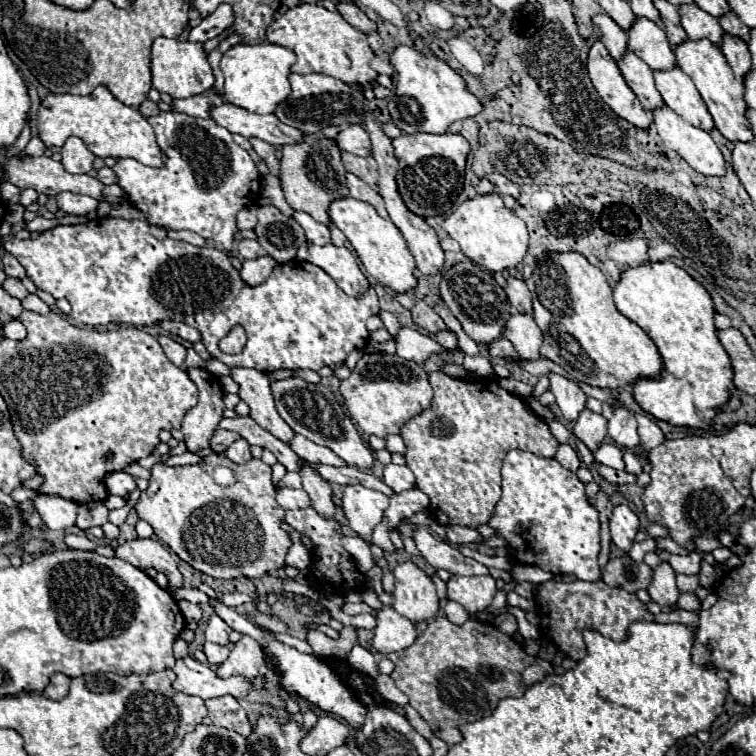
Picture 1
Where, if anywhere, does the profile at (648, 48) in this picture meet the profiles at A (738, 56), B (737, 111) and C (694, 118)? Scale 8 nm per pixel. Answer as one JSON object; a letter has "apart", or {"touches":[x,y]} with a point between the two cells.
{"A":"apart","B":{"touches":[674,55]},"C":{"touches":[664,69]}}

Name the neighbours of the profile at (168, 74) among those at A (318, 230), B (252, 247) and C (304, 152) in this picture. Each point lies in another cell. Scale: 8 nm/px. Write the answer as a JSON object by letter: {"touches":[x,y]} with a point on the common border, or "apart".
{"A":"apart","B":"apart","C":"apart"}

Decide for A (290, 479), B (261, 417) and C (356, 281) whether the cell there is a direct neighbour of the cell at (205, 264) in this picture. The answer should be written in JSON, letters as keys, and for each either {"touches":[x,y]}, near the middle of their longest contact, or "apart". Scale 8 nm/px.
{"A":"apart","B":{"touches":[250,368]},"C":{"touches":[331,278]}}

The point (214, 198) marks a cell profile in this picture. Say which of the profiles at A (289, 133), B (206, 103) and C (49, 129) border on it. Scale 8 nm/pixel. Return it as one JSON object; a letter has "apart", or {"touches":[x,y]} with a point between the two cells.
{"A":{"touches":[221,125]},"B":{"touches":[189,115]},"C":{"touches":[157,145]}}

